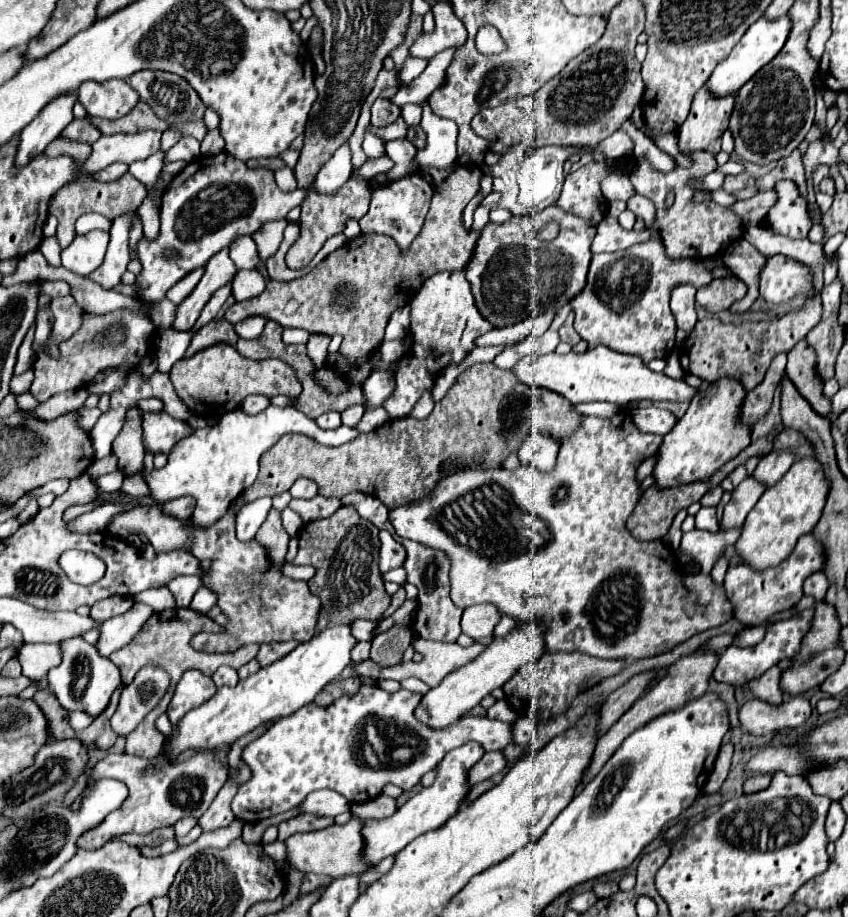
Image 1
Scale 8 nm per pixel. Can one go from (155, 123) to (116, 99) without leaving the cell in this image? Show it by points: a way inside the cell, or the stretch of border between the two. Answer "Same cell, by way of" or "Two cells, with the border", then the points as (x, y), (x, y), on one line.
Two cells, with the border (89, 118), (102, 118), (110, 121), (121, 119), (122, 117), (124, 117), (124, 115), (127, 115), (136, 106), (136, 103), (138, 103), (139, 100)

